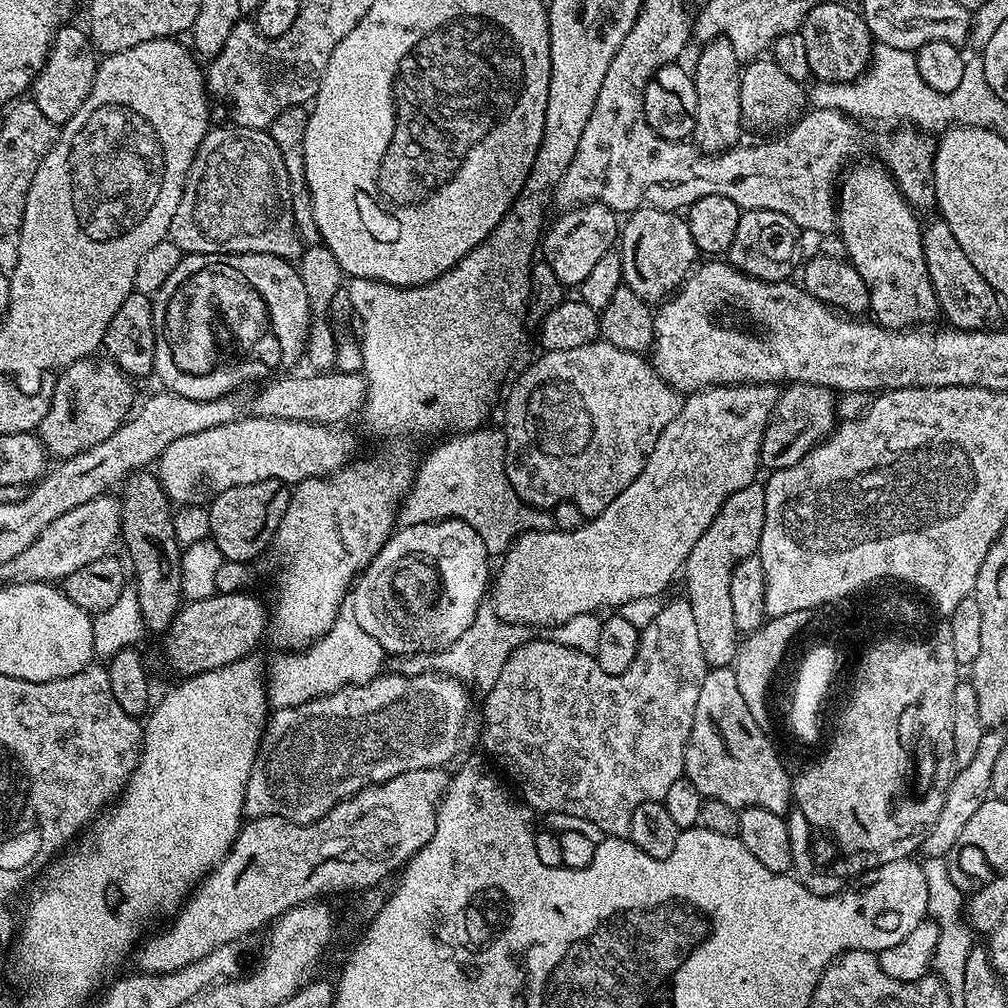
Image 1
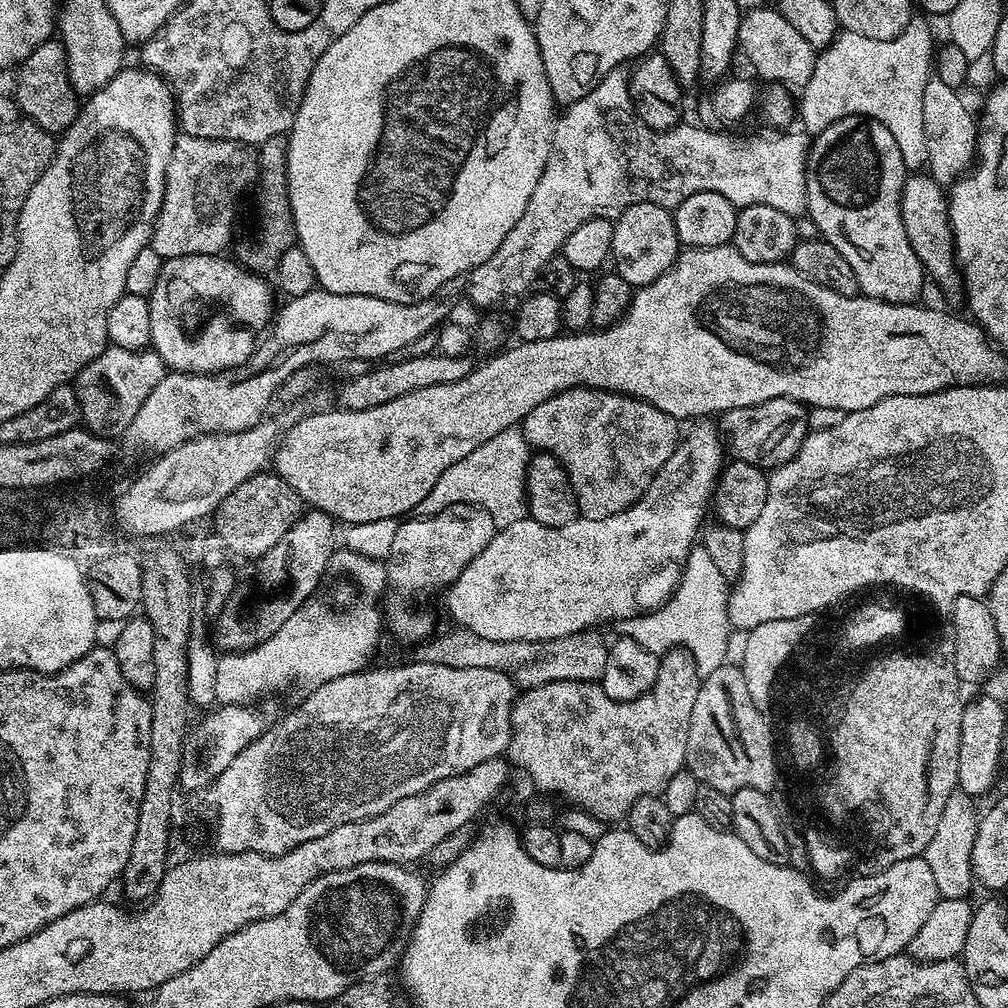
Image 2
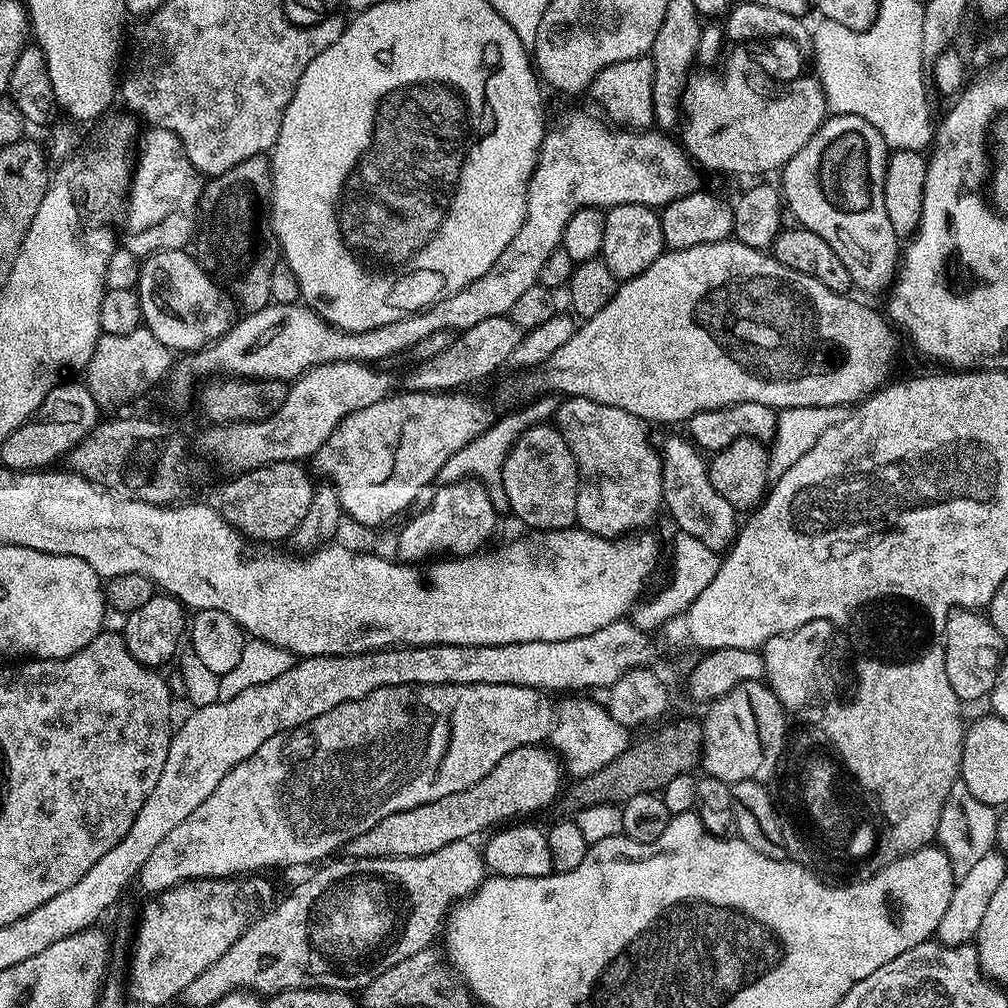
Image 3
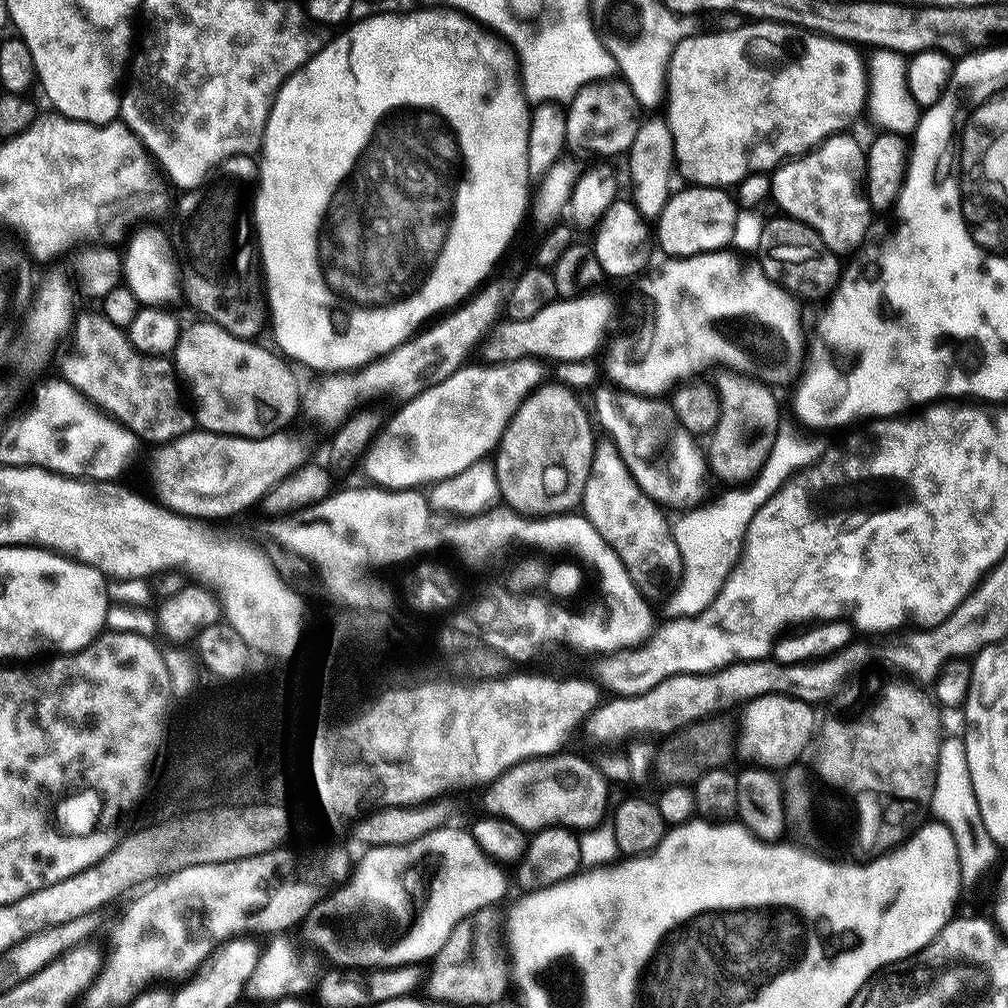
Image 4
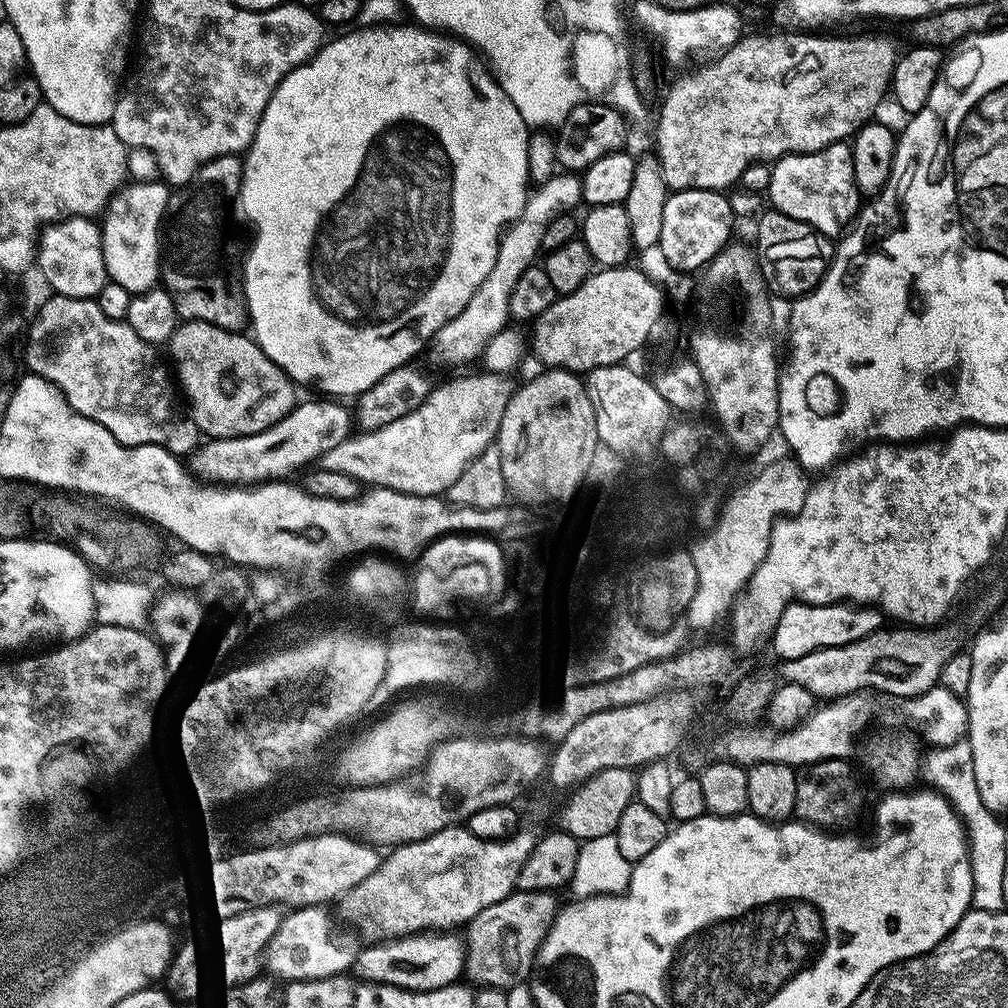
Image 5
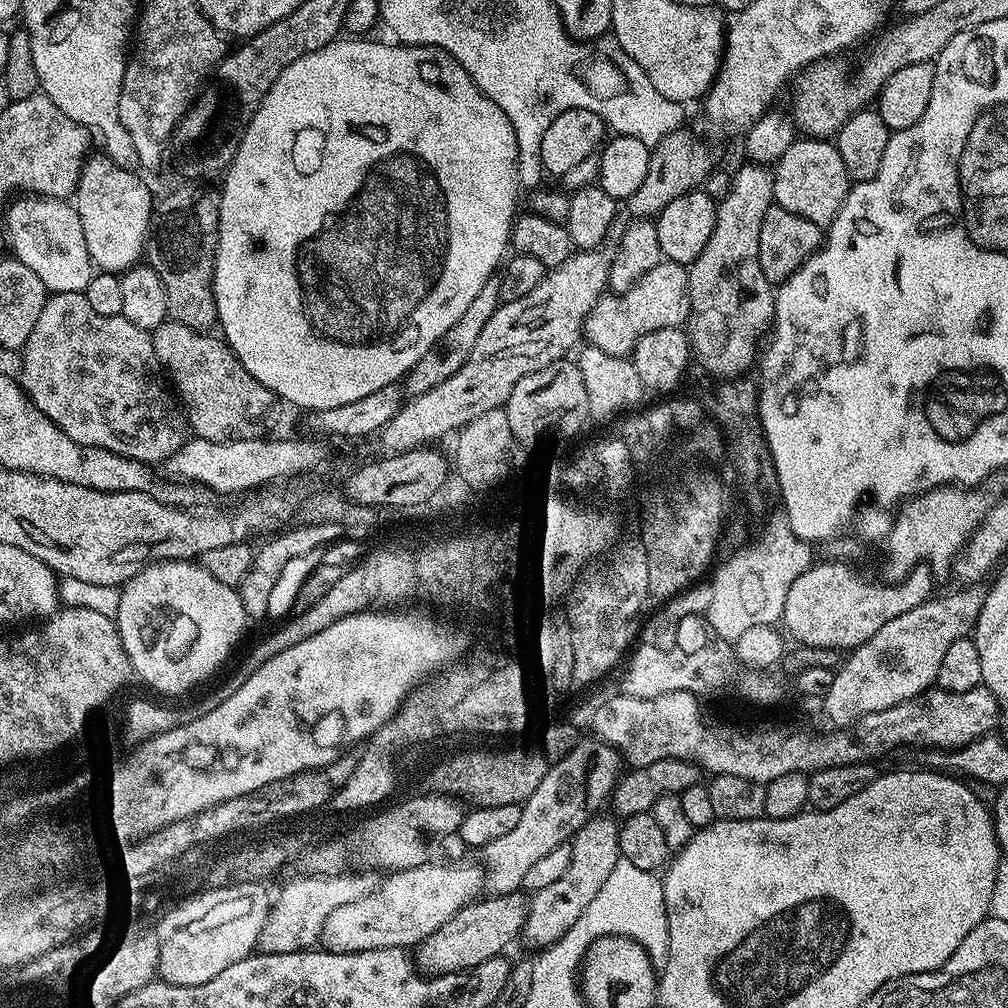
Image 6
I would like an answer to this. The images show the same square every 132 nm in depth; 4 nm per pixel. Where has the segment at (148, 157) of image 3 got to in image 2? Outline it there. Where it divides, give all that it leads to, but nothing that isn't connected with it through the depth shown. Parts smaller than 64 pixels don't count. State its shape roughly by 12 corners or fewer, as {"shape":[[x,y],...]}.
{"shape":[[181,131],[150,247],[165,260],[231,245],[256,152]]}

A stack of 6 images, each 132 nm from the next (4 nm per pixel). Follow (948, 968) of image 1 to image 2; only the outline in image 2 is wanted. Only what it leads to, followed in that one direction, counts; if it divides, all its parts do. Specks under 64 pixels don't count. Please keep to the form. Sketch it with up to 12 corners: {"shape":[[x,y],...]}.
{"shape":[[946,798],[923,859],[937,897],[963,900],[974,889],[977,801]]}

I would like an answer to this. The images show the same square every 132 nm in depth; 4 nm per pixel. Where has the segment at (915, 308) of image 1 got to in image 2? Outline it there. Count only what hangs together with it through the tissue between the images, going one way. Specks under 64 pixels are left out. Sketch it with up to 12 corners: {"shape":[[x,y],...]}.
{"shape":[[869,116],[815,133],[806,214],[861,293],[926,284],[900,199],[906,165]]}

